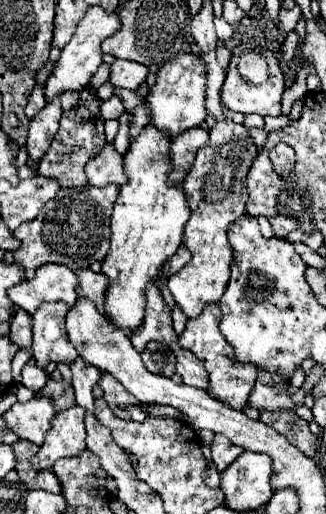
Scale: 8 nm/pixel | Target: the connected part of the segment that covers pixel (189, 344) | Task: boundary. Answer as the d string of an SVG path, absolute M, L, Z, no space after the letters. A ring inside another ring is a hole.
M208 304L204 306L202 314L188 320L186 324L186 330L180 334L178 342L184 350L190 350L206 368L208 372L208 390L210 394L214 394L218 400L226 402L228 406L236 408L236 410L242 410L250 392L252 392L252 386L256 382L256 376L258 376L258 370L256 366L252 364L242 364L242 362L236 362L236 356L234 356L234 350L232 346L228 346L226 338L222 336L218 324L222 320L222 312L218 308L218 304Z

